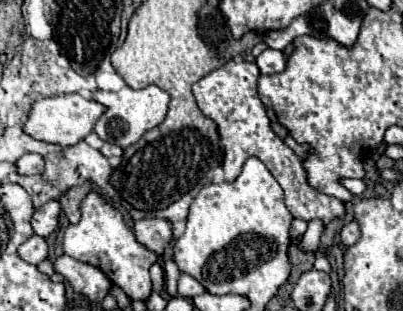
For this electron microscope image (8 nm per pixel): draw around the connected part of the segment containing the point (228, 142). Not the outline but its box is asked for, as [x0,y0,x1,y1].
[192,60,344,226]

